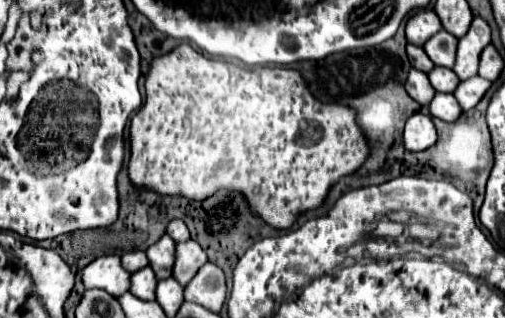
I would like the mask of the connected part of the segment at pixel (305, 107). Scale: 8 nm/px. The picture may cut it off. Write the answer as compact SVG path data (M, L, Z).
M181 41L181 45L177 45L173 51L155 57L149 63L149 71L145 77L145 103L143 107L135 113L135 117L131 119L131 127L129 127L129 143L131 143L131 157L129 157L129 165L127 165L127 175L129 181L133 183L135 191L153 191L157 195L177 195L177 197L185 197L185 199L197 199L197 201L205 201L211 195L215 195L219 189L225 189L229 193L237 193L243 195L243 199L247 201L247 205L251 207L251 211L255 215L259 215L267 225L271 225L273 229L291 229L293 223L311 209L319 209L327 195L329 189L347 175L353 175L357 169L361 169L361 165L367 161L371 149L367 143L367 137L363 133L363 129L357 125L357 113L351 107L345 105L327 105L327 103L319 103L311 91L307 89L303 77L299 71L295 69L285 68L278 65L247 65L241 59L233 59L233 57L217 57L200 50L197 45L193 45L188 41Z

